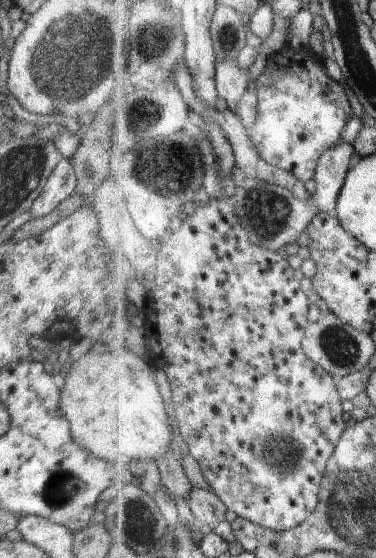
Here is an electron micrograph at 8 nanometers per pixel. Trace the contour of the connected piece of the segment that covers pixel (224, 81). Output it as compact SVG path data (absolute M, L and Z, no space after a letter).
M217 61L217 87L222 98L225 98L229 109L238 117L238 105L248 91L250 81L249 69L242 69L238 61Z

